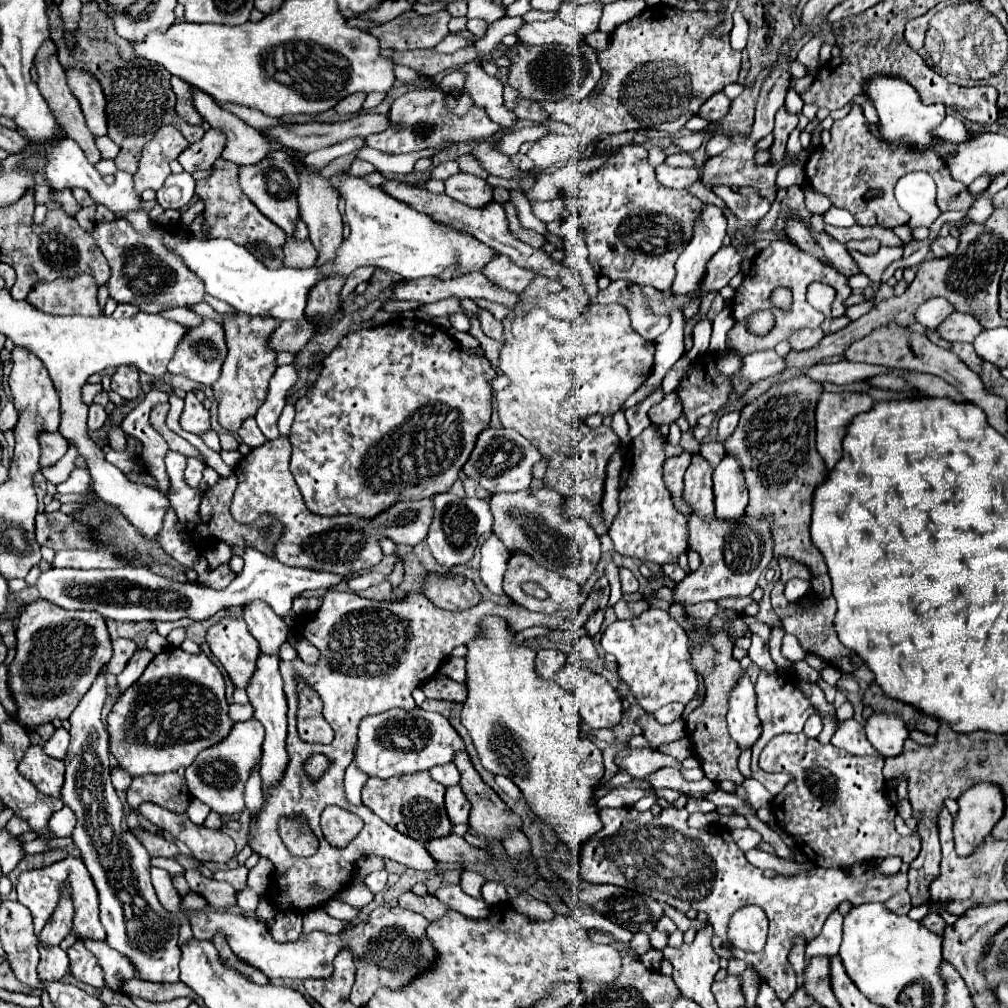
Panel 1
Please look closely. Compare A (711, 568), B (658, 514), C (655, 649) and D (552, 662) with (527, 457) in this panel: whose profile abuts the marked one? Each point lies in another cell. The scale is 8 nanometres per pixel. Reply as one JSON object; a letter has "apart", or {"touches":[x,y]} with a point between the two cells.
{"A":"apart","B":"apart","C":"apart","D":"apart"}

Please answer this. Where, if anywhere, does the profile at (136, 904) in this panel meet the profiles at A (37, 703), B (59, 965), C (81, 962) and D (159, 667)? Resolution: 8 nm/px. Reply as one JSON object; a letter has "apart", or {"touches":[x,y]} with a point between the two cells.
{"A":{"touches":[85,693]},"B":"apart","C":"apart","D":{"touches":[108,740]}}

